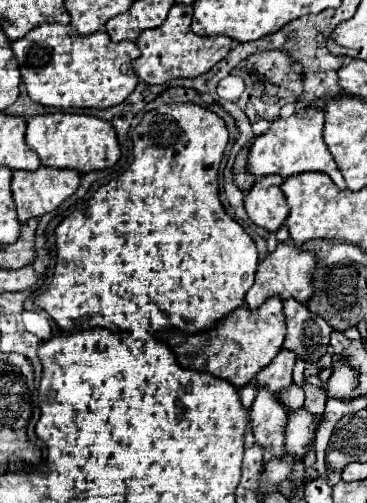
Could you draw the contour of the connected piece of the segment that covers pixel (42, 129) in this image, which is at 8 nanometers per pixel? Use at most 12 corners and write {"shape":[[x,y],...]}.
{"shape":[[86,114],[28,118],[44,166],[80,174],[120,158],[114,126]]}

